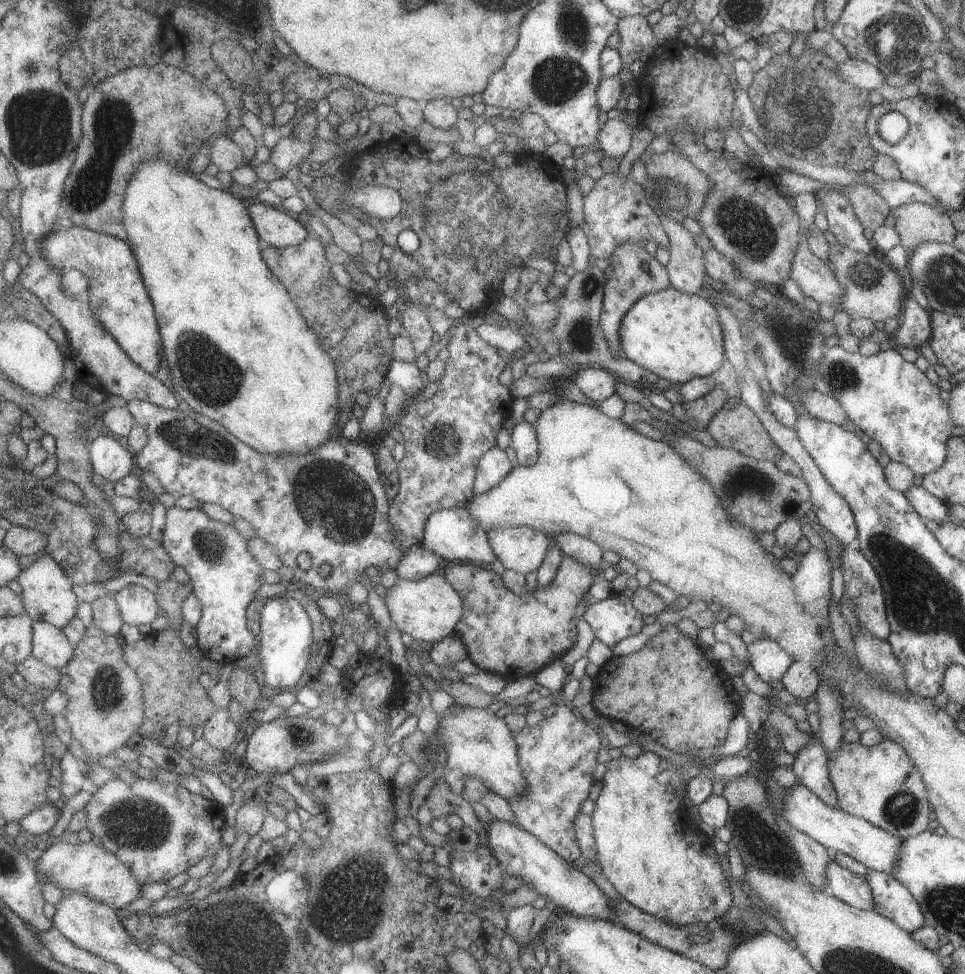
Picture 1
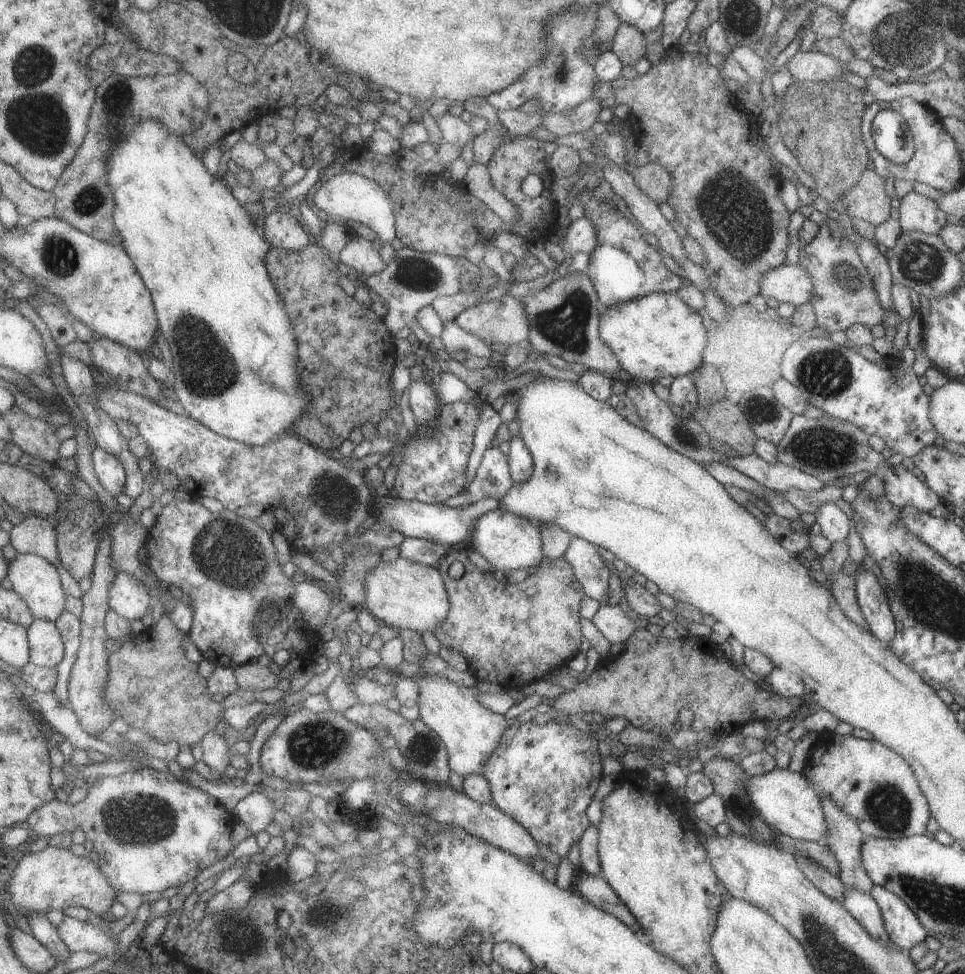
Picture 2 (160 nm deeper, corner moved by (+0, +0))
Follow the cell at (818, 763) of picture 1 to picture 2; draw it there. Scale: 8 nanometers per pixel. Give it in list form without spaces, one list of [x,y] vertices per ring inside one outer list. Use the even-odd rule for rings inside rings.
[[[829,797],[819,798],[826,824],[825,845],[833,853],[833,856],[839,865],[839,872],[836,874],[837,878],[844,884],[845,887],[851,887],[863,894],[868,894],[869,889],[873,886],[873,884],[861,864],[859,850],[862,841],[861,832],[859,832],[855,821],[849,815],[841,812],[841,809],[838,809],[836,804]]]

